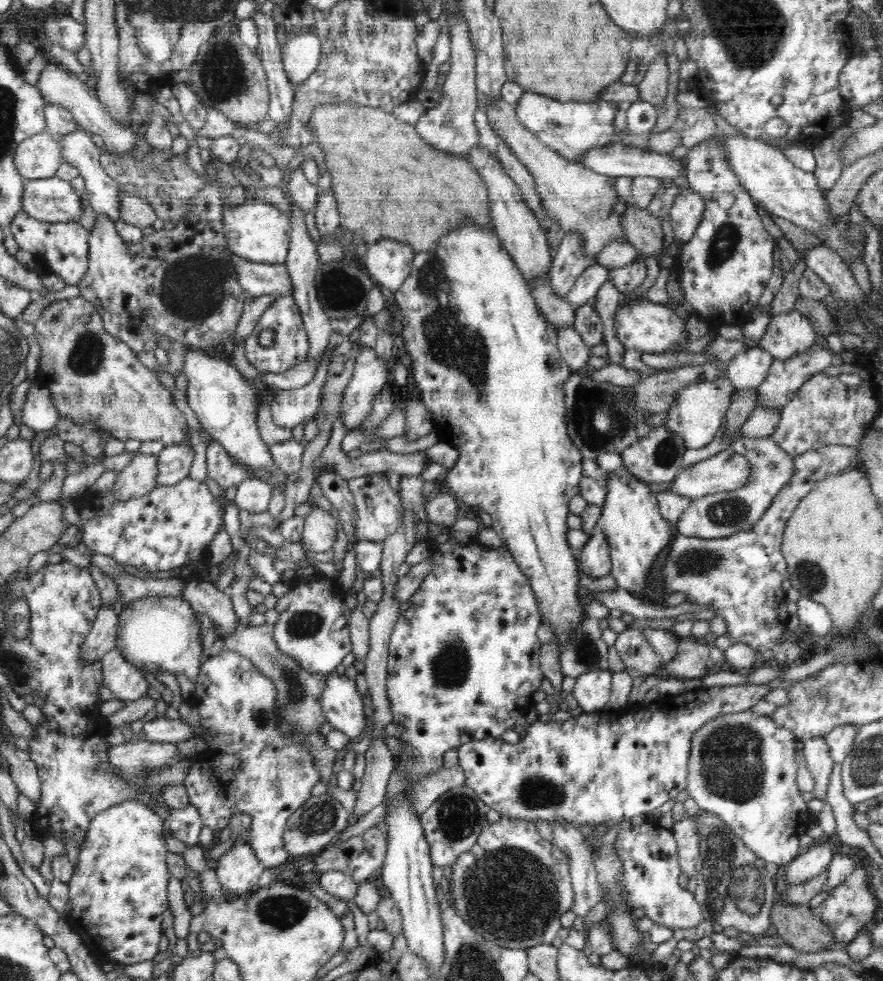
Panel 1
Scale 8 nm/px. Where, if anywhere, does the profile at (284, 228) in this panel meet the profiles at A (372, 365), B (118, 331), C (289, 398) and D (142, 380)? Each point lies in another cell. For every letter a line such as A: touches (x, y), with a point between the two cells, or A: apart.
A: apart
B: touches (223, 231)
C: apart
D: apart

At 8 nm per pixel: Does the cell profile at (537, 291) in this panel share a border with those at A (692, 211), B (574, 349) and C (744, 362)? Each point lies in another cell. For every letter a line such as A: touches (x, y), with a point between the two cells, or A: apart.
A: apart
B: touches (565, 327)
C: apart

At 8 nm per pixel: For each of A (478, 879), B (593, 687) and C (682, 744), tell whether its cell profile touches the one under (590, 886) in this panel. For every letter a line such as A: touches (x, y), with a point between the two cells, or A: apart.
A: touches (568, 871)
B: apart
C: touches (563, 821)

